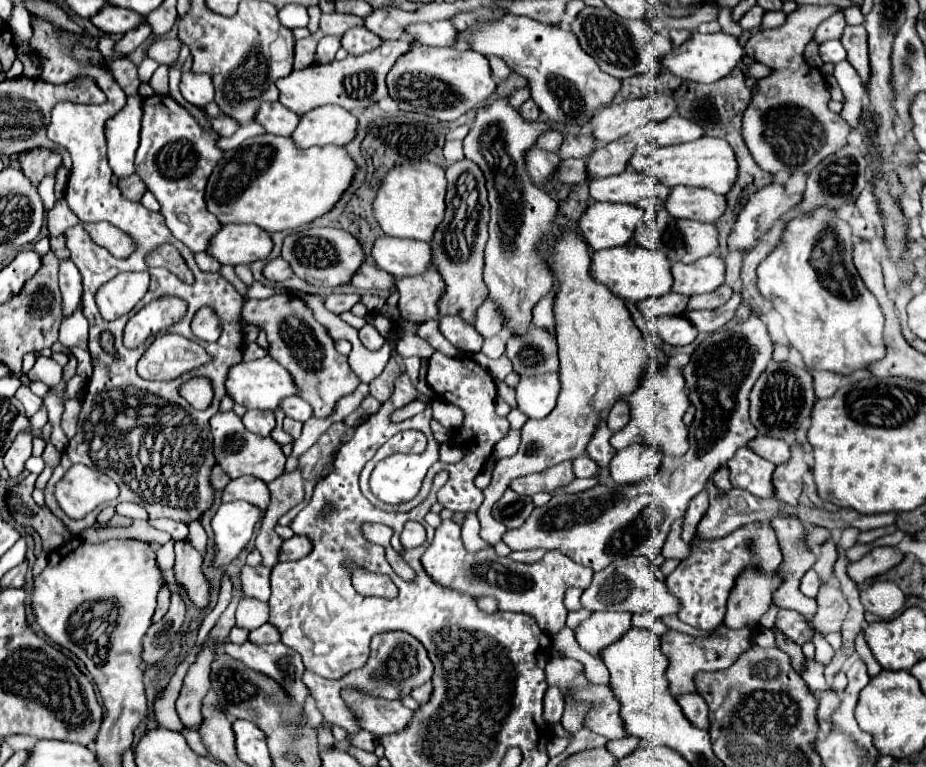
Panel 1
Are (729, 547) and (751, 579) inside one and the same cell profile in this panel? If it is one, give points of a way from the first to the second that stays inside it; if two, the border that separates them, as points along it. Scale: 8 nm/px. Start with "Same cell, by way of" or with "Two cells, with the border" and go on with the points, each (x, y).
Two cells, with the border (722, 624), (727, 612), (727, 601), (730, 597), (730, 592), (736, 585), (736, 580), (746, 570), (756, 569), (765, 574), (777, 573)

